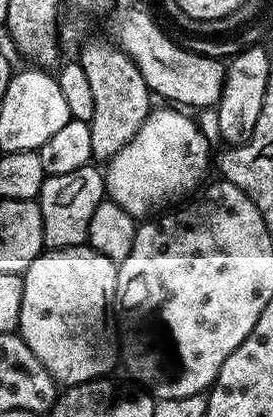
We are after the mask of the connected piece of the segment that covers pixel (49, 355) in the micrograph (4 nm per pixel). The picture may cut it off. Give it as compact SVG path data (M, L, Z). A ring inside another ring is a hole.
M90 246L47 250L22 273L23 293L19 311L18 335L33 354L63 386L98 380L108 375L117 356L117 274L116 261L105 258Z

